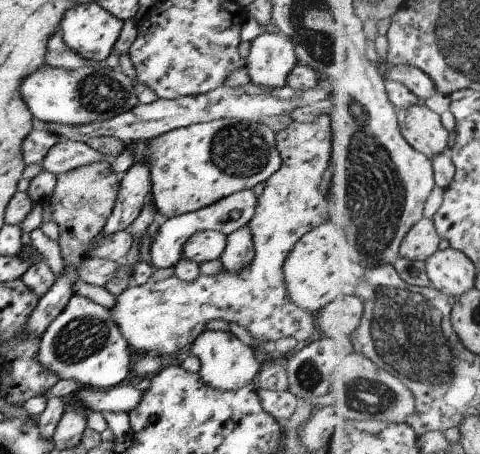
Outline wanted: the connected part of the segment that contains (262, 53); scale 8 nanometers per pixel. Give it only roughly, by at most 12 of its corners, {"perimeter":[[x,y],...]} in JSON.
{"perimeter":[[280,31],[250,41],[244,68],[266,89],[286,85],[297,64]]}

